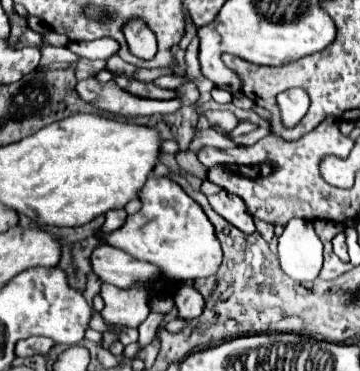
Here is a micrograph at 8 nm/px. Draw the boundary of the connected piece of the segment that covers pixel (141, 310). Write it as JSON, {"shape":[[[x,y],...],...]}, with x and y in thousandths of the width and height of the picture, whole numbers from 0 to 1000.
{"shape":[[[286,763],[281,801],[292,827],[281,838],[286,860],[303,871],[386,881],[414,849],[414,790],[442,779],[414,779],[408,768],[381,768],[381,779],[325,779],[319,768]]]}

